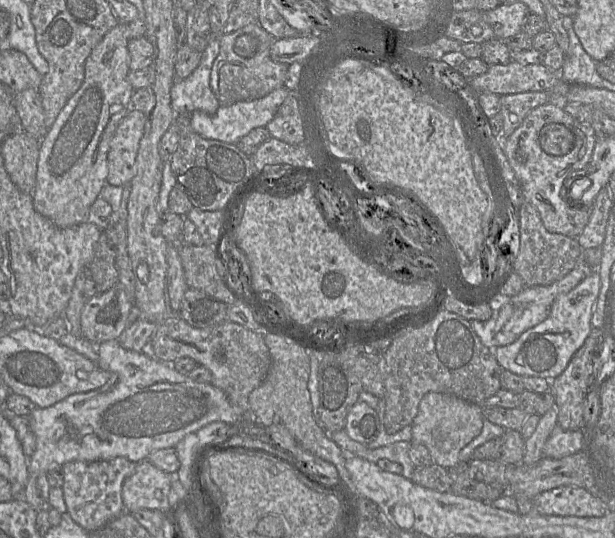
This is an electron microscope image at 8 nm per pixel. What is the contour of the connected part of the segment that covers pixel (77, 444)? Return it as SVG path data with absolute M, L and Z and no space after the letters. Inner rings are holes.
M118 340L103 342L98 347L97 365L110 373L110 378L102 387L87 392L73 394L48 408L36 407L28 416L31 430L36 438L36 449L28 459L28 481L22 498L37 512L49 510L50 504L38 496L37 477L47 473L52 467L62 467L72 461L102 461L124 457L133 463L147 460L148 456L160 449L175 448L187 434L195 432L212 422L234 422L244 416L233 407L226 394L211 383L197 383L177 372L173 363L164 363L150 352L136 352L121 347Z

